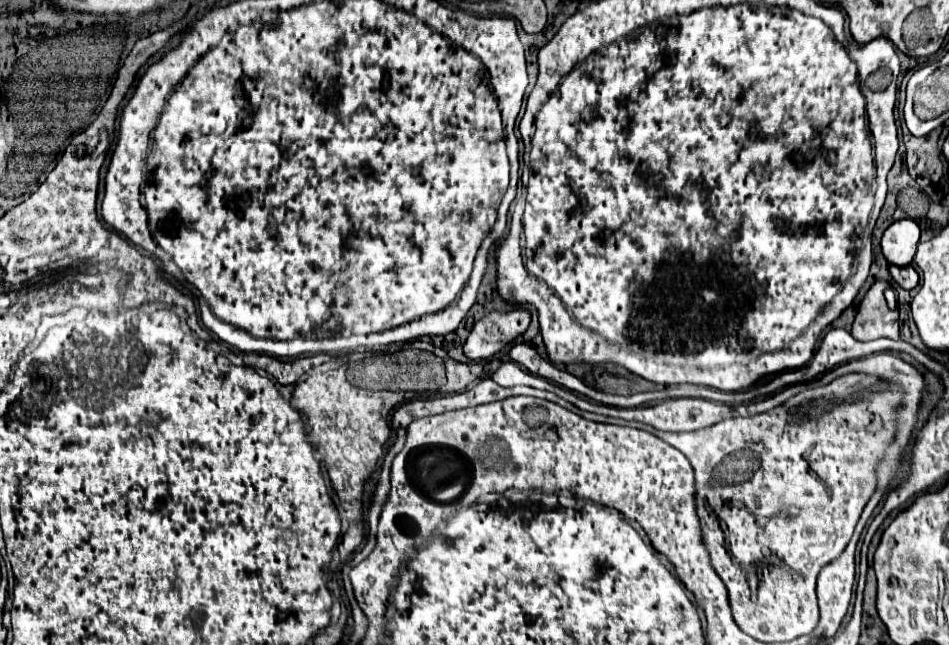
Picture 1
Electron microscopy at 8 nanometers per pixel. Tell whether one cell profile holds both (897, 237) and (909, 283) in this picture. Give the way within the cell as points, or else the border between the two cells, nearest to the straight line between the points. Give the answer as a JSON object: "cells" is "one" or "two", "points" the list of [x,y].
{"cells":"two","points":[[891,265],[905,267],[913,264]]}

